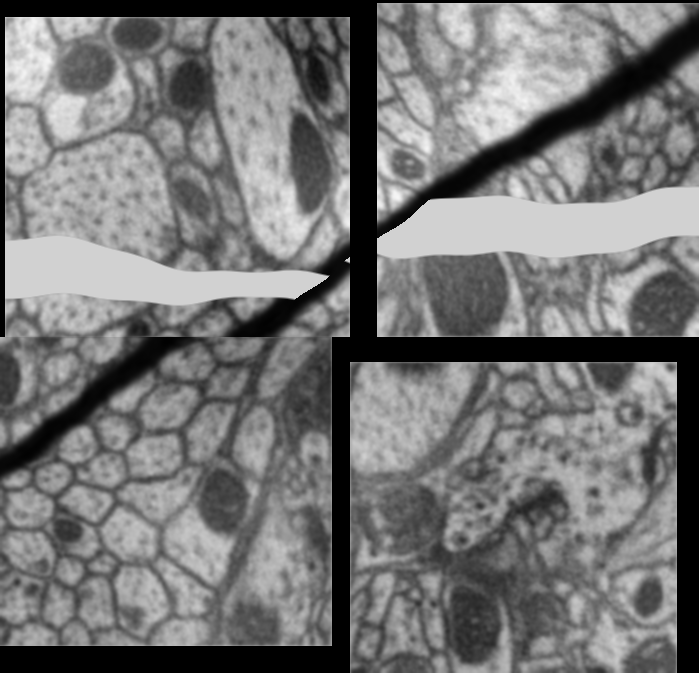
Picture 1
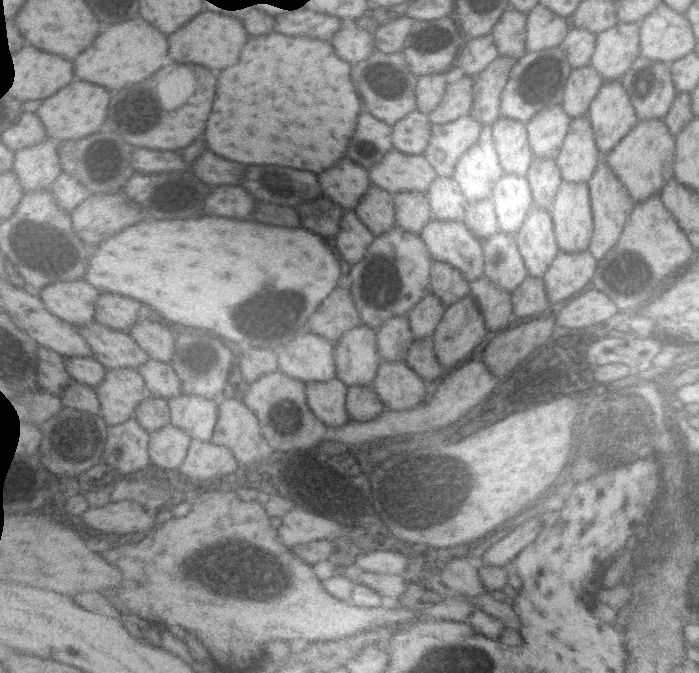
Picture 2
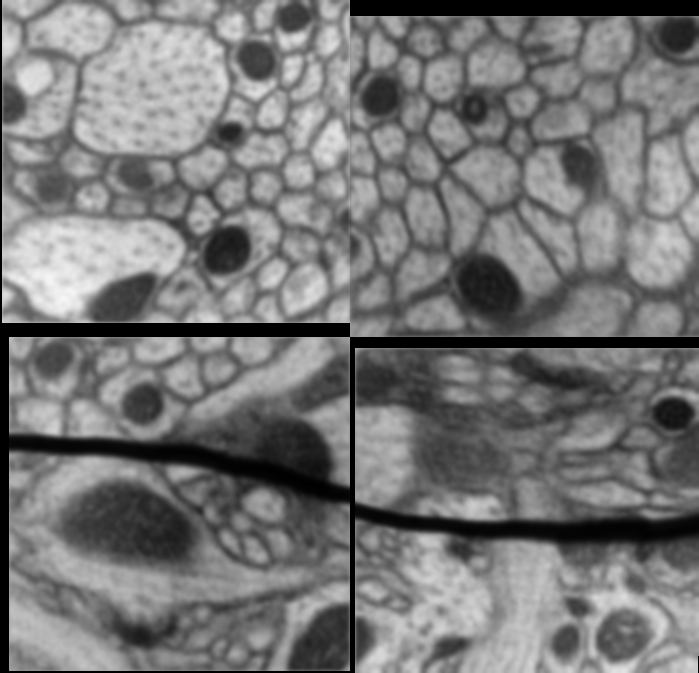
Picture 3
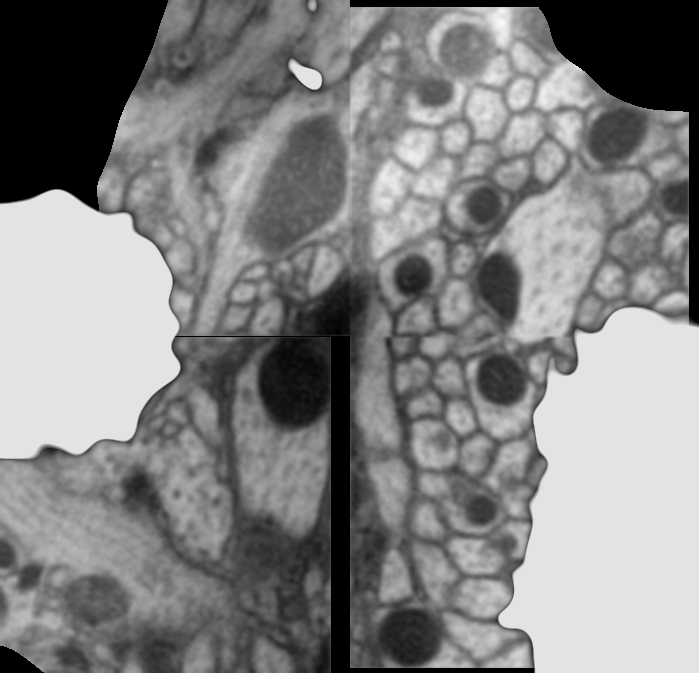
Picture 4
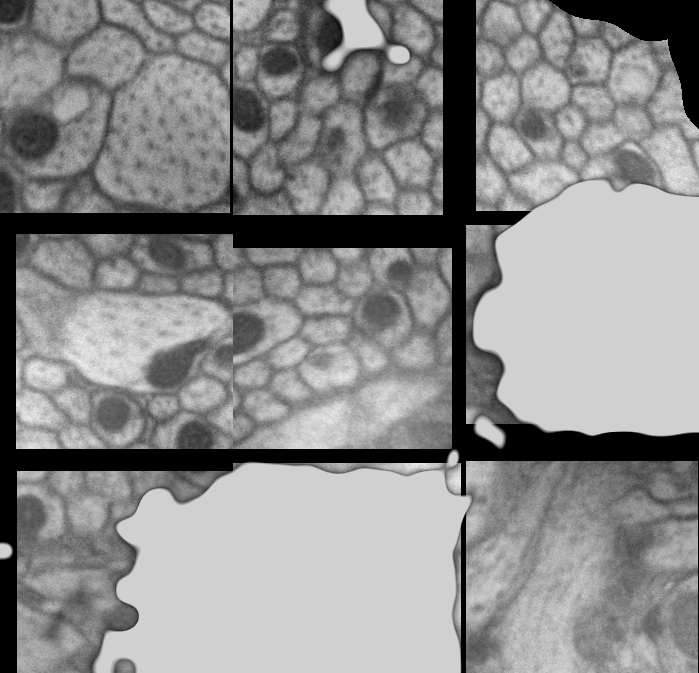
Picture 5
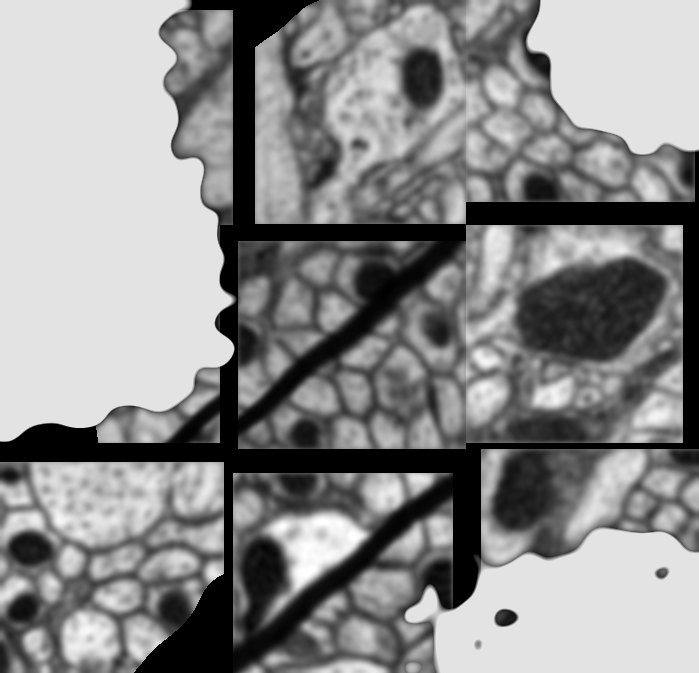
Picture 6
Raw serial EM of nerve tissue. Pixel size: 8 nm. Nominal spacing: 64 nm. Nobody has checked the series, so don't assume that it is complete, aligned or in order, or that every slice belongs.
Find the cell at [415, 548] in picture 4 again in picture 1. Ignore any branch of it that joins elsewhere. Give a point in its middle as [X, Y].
[204, 435]

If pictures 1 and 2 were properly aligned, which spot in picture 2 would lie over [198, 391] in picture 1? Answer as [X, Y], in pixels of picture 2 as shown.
[532, 266]

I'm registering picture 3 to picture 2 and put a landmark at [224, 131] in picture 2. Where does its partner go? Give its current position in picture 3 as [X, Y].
[88, 120]

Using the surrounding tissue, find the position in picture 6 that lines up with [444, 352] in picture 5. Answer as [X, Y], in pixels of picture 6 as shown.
[297, 286]

